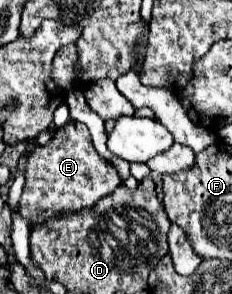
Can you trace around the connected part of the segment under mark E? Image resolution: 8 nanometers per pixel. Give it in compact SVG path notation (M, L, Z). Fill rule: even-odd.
M69 121L47 145L29 153L25 165L25 187L19 199L19 215L29 223L29 229L33 229L47 219L91 209L101 197L109 195L119 185L121 179L113 165L95 151L89 129L79 121Z

